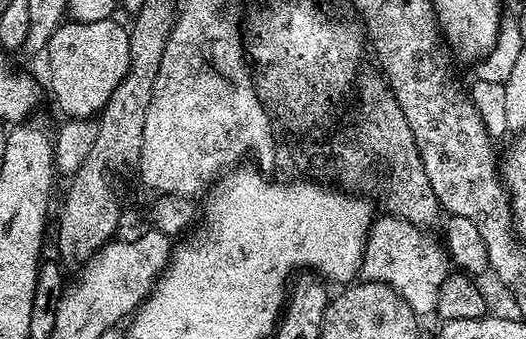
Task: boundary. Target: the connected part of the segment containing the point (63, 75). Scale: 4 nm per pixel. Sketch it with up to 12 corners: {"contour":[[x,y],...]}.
{"contour":[[112,17],[62,21],[49,86],[66,119],[100,115],[129,71]]}

